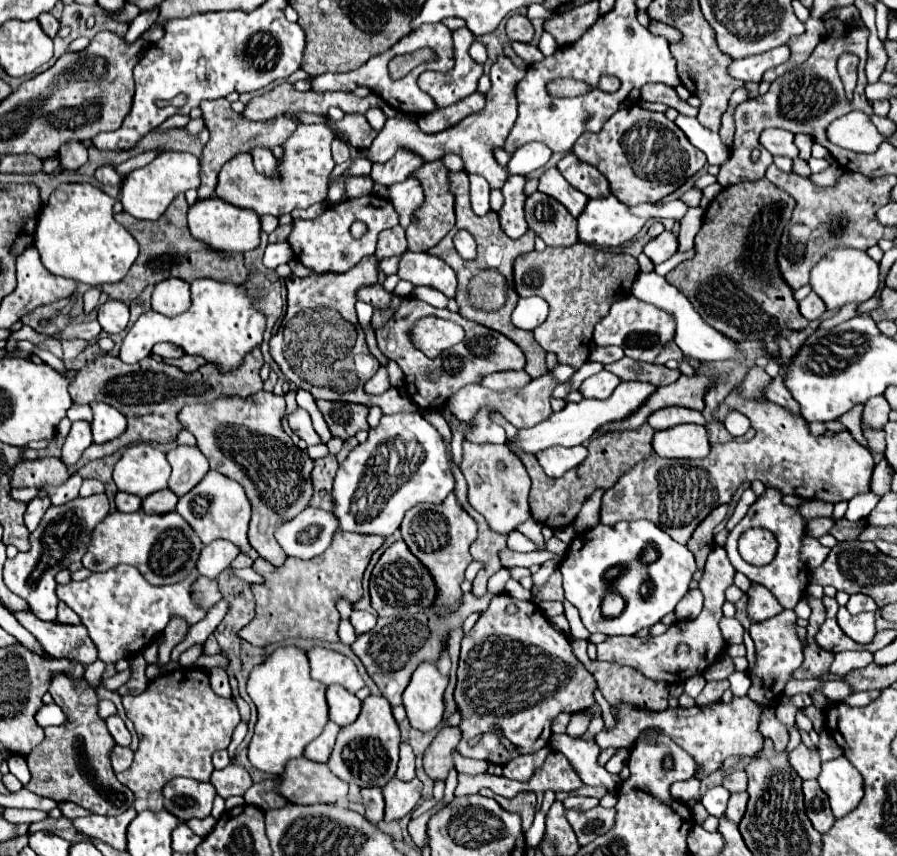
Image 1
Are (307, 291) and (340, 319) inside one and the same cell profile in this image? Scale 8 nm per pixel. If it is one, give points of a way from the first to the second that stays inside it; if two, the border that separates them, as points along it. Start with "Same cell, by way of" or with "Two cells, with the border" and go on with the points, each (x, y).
Same cell, by way of (318, 307)

